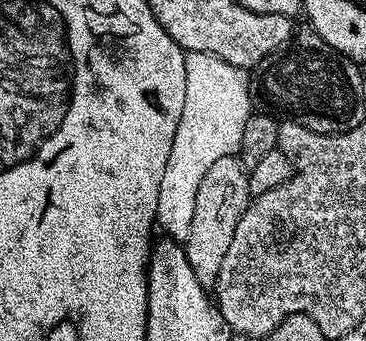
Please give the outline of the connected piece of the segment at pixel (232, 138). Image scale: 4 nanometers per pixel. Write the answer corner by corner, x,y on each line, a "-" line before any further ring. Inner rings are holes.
188,52
182,60
185,63
185,107
179,111
177,131
171,135
173,151
169,151
169,163
165,163
165,175
161,175
161,191
157,191
155,212
158,228
163,228
170,240
180,243
186,242
189,227
193,227
193,202
197,199
201,178
205,171
209,171
209,167
213,167
213,163
217,163
217,159
238,154
241,134
253,112
248,70
233,67
233,63
225,63
225,59
217,59
217,55
208,53

